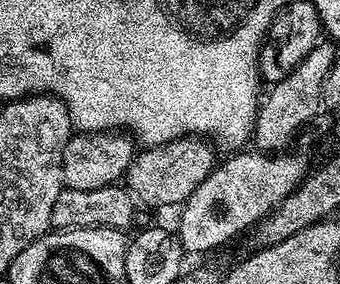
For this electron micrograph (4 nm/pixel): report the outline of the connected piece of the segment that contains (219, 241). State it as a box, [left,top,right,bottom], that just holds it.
[177,149,309,252]

